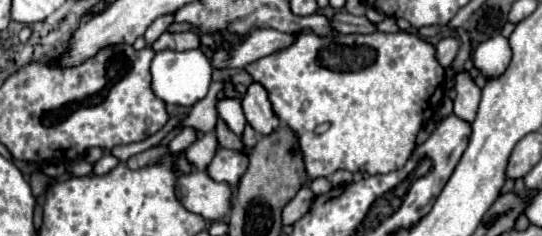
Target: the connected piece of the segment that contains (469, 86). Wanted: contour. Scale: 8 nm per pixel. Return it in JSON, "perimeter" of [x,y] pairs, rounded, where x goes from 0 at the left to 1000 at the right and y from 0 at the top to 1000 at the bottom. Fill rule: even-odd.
{"perimeter":[[[858,305],[839,322],[839,381],[843,381],[843,415],[836,424],[839,432],[836,483],[869,525],[876,508],[876,492],[880,492],[887,381],[876,364],[876,347]]]}

